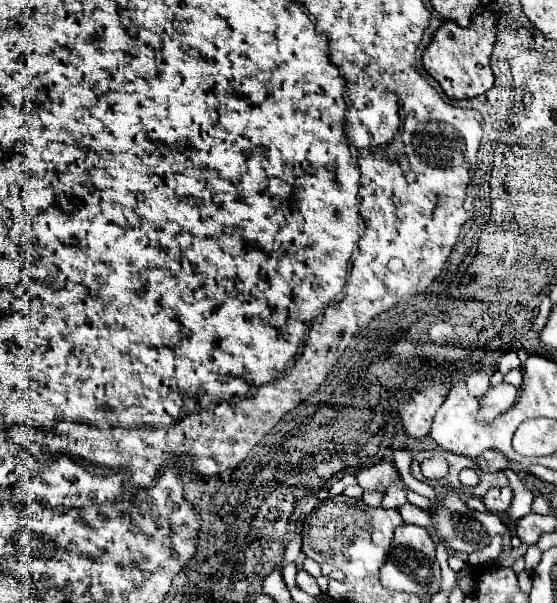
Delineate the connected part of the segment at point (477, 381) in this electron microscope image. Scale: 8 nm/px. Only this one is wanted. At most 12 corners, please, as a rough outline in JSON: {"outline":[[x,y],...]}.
{"outline":[[483,368],[467,376],[467,390],[473,398],[481,398],[489,388],[495,372]]}

